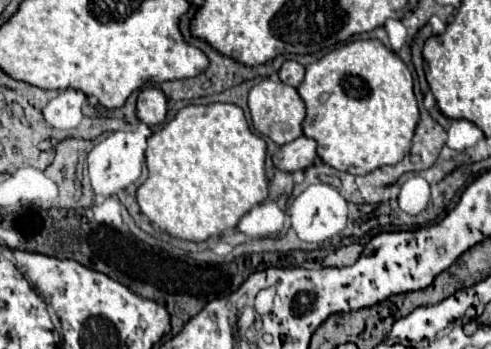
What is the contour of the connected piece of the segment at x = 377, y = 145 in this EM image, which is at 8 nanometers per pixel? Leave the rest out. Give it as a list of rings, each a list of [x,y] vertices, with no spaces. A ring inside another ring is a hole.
[[[353,40],[331,50],[318,62],[306,66],[306,76],[296,88],[306,104],[302,132],[316,140],[322,162],[350,174],[368,174],[384,164],[396,164],[410,150],[410,140],[418,124],[418,104],[412,92],[408,66],[380,40]]]

